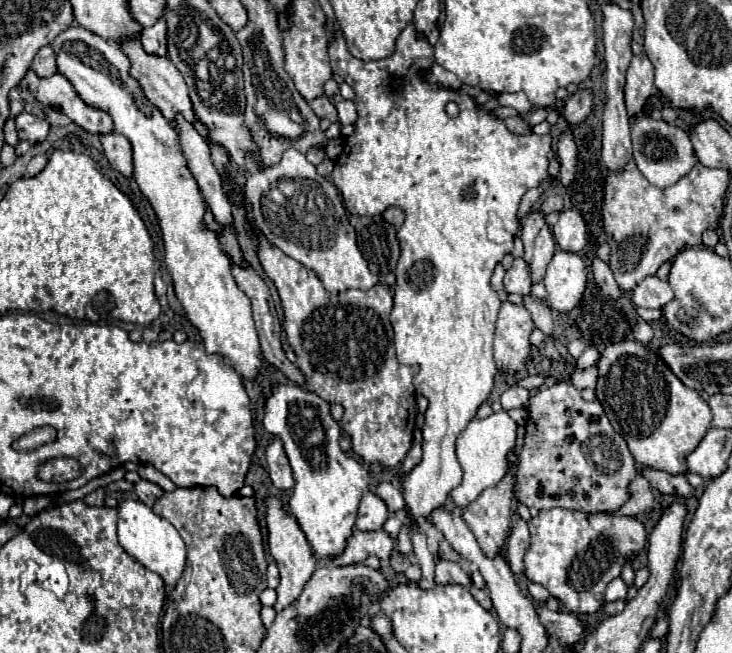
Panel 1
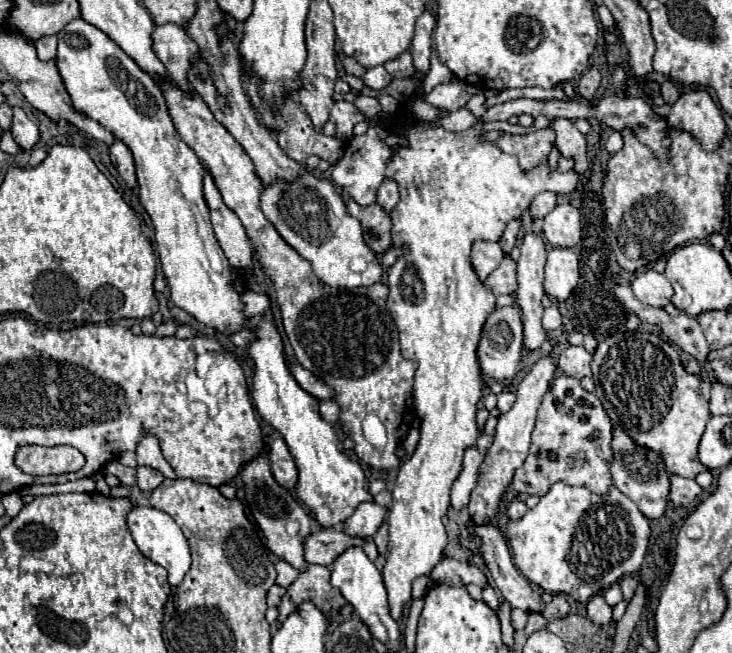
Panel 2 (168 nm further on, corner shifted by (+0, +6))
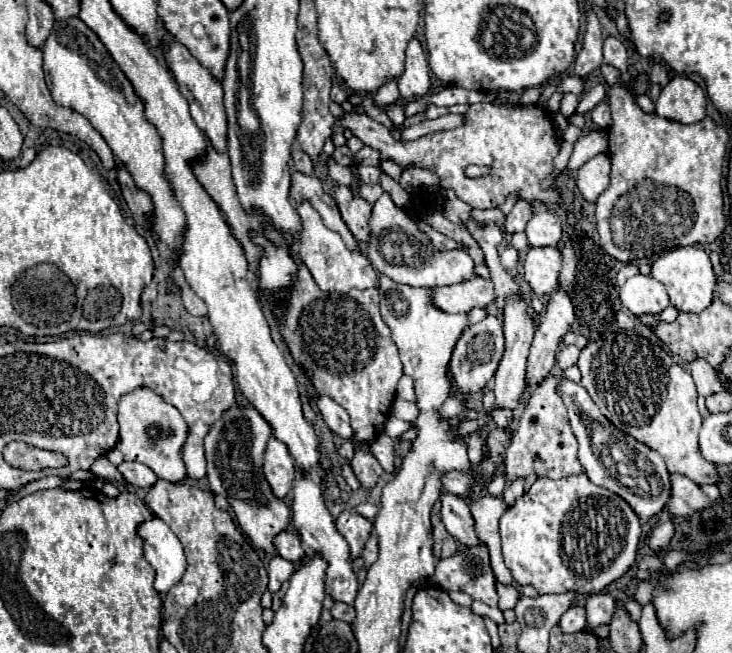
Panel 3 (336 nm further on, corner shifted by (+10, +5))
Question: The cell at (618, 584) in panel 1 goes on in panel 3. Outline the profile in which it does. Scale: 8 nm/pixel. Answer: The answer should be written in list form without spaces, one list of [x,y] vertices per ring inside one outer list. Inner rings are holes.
[[[607,593],[589,595],[585,601],[585,615],[587,615],[587,631],[593,631],[599,625],[609,625],[615,613],[615,601]]]

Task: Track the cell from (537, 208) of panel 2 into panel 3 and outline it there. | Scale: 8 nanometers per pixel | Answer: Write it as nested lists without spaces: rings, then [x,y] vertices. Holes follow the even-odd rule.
[[[517,201],[515,207],[511,209],[511,213],[507,215],[505,223],[503,223],[503,229],[507,233],[517,233],[517,231],[523,231],[527,221],[531,219],[533,215],[533,205],[529,201]]]

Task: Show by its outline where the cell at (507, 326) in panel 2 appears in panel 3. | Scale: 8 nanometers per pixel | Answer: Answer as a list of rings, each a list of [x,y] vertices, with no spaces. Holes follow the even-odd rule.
[[[487,315],[483,321],[469,325],[459,337],[449,361],[449,375],[453,379],[455,389],[459,389],[465,395],[481,391],[487,385],[487,381],[495,375],[495,369],[501,361],[501,353],[503,353],[503,323],[499,317]]]

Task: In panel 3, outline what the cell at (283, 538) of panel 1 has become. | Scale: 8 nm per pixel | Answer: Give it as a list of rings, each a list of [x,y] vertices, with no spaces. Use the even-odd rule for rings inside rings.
[[[235,405],[235,407],[229,407],[213,423],[211,431],[207,433],[207,437],[205,437],[205,457],[207,457],[207,481],[209,481],[211,493],[213,495],[223,495],[229,501],[231,509],[237,515],[239,527],[253,541],[255,547],[263,547],[263,551],[267,551],[267,553],[277,553],[273,549],[273,537],[289,525],[289,507],[273,495],[265,475],[263,475],[263,469],[261,469],[263,453],[265,453],[265,447],[267,447],[267,441],[269,441],[271,435],[273,435],[271,425],[265,421],[265,417],[259,411],[255,411],[253,405],[247,405],[247,407]]]

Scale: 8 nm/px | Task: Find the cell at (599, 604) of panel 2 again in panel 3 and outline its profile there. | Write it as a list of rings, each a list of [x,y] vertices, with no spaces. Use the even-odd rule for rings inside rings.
[[[569,607],[561,621],[559,621],[559,629],[563,633],[577,633],[585,629],[585,609],[583,607]]]

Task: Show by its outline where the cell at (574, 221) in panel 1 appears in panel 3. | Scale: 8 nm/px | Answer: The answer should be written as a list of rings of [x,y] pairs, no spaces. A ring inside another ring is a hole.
[[[541,209],[539,213],[533,213],[533,217],[529,219],[525,235],[531,247],[557,245],[563,239],[563,217],[555,211]]]

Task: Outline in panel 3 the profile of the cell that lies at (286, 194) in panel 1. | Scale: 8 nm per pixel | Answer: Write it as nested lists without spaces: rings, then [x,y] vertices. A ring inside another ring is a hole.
[[[311,205],[297,207],[303,219],[303,231],[297,235],[297,253],[305,267],[311,271],[315,283],[325,293],[349,293],[351,289],[369,289],[377,287],[377,271],[361,251],[349,251],[341,241],[339,233],[333,233],[321,221],[321,215]]]

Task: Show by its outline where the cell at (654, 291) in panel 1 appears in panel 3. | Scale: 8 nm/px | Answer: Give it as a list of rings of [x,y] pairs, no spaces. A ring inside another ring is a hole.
[[[635,275],[627,279],[627,283],[621,287],[619,297],[621,303],[637,317],[645,313],[659,315],[663,309],[669,307],[669,295],[665,291],[665,285],[645,275]]]

